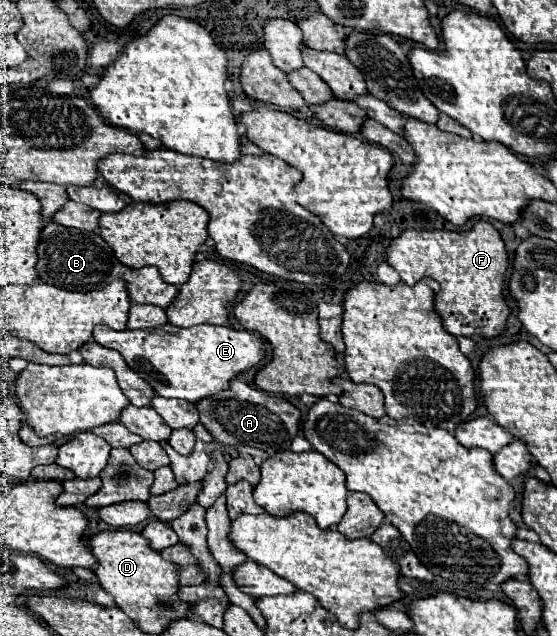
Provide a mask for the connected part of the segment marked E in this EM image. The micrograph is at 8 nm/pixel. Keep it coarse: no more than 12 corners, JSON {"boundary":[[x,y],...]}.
{"boundary":[[230,326],[112,330],[156,394],[198,402],[264,358]]}

